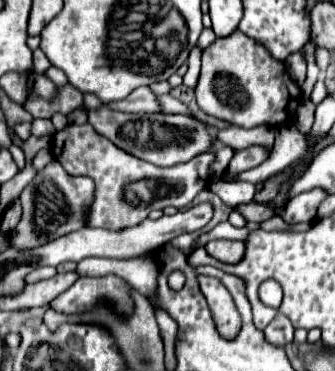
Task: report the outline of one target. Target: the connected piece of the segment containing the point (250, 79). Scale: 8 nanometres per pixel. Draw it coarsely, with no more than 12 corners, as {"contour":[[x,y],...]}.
{"contour":[[243,32],[201,58],[199,108],[289,124],[301,90]]}

